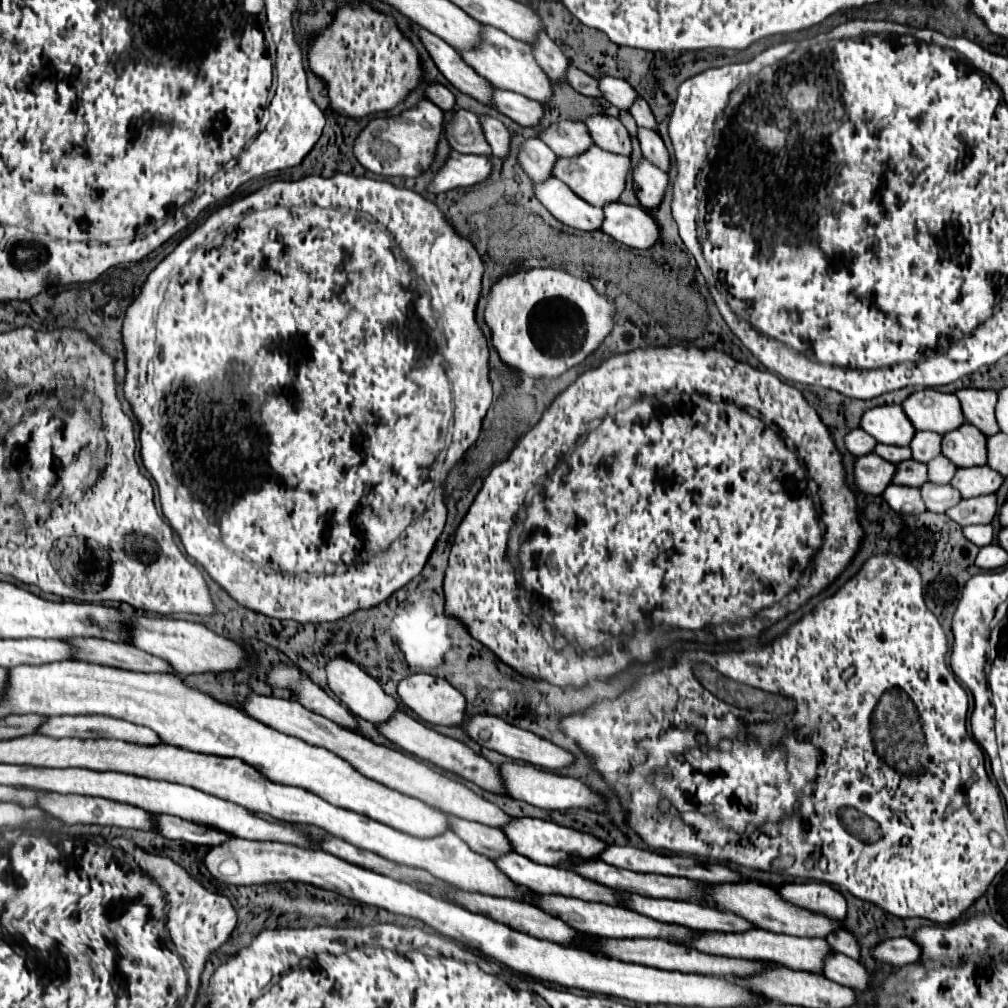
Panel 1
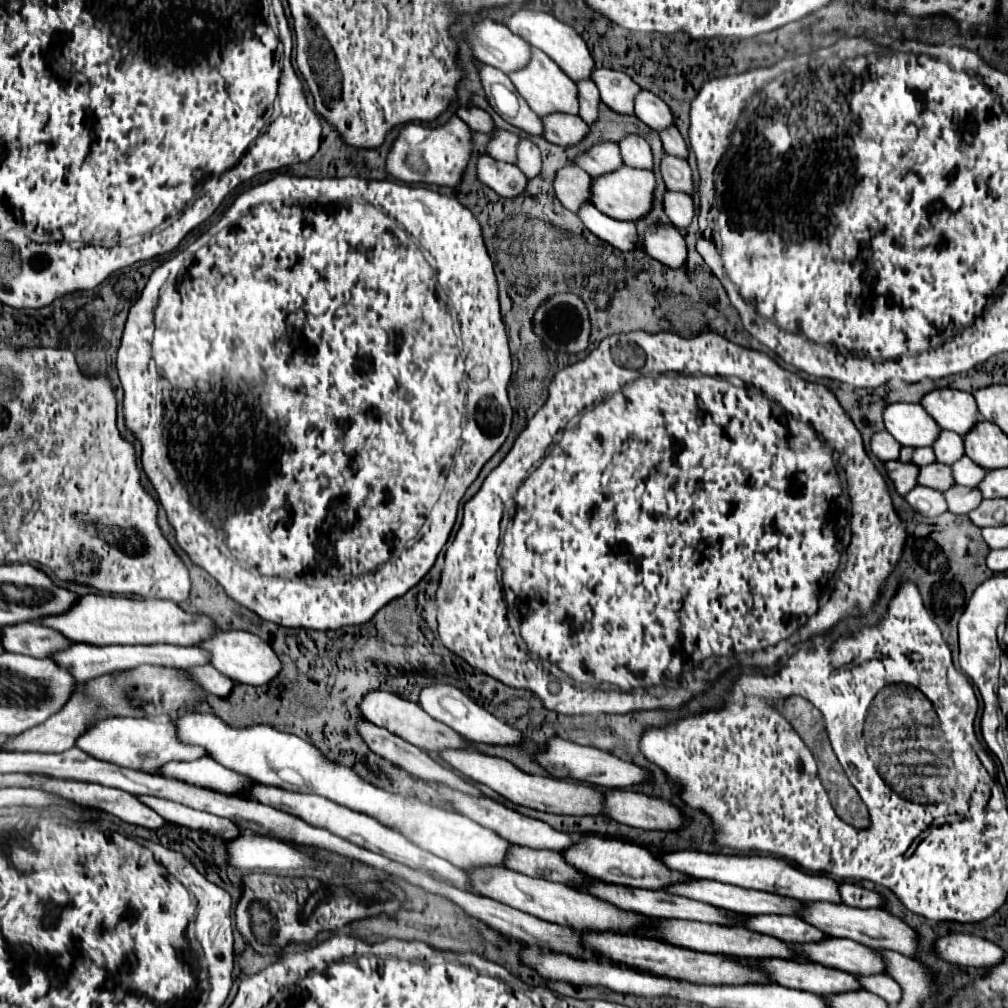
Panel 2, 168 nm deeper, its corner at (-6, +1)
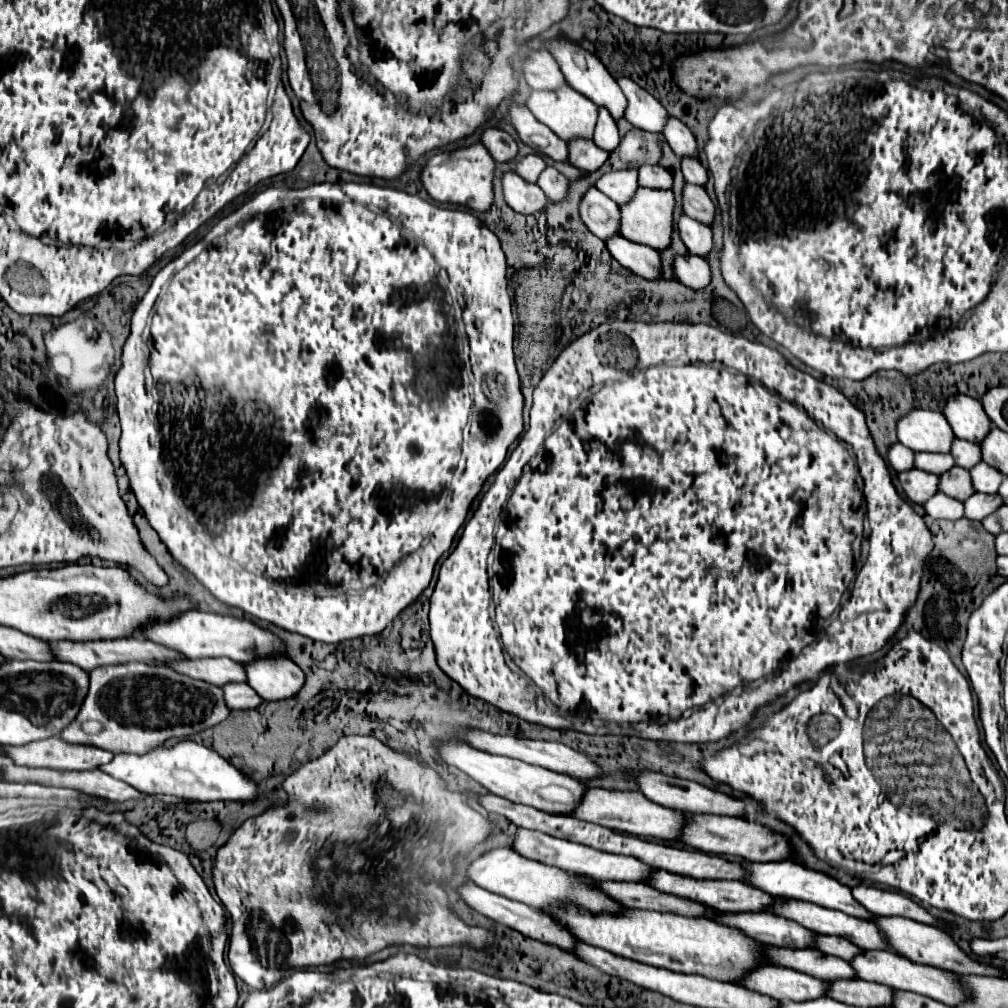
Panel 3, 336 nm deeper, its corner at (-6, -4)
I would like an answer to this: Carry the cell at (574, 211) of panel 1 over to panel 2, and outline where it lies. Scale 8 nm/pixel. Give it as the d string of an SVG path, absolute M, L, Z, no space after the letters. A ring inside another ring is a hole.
M584 205L578 211L578 217L582 219L584 227L590 229L596 237L610 243L612 247L620 249L622 253L628 253L638 243L638 231L636 225L630 221L616 221L606 215L602 215L594 205Z

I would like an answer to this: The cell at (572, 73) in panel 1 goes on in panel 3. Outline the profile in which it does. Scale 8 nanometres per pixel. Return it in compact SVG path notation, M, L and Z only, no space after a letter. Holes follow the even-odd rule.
M626 76L616 78L616 82L628 100L624 118L640 130L660 132L662 124L668 116L668 112L662 108L662 104L652 94L648 94L644 88L640 88L636 82L632 82Z

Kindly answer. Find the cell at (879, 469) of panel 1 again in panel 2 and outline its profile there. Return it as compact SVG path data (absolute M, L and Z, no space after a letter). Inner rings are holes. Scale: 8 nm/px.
M888 461L884 463L888 477L892 479L896 491L904 497L908 491L914 489L914 485L918 485L918 471L920 467L914 463L902 463L902 461Z

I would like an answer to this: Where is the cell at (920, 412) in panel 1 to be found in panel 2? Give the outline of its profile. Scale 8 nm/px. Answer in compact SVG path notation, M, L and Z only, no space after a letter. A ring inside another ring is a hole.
M936 389L922 399L922 407L948 431L966 435L978 423L978 409L972 393L958 389Z

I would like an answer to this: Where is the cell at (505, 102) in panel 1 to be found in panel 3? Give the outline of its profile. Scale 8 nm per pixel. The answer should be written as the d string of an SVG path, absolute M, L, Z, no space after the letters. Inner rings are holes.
M574 138L568 142L568 162L580 168L582 172L598 170L606 158L608 152L598 148L590 138Z

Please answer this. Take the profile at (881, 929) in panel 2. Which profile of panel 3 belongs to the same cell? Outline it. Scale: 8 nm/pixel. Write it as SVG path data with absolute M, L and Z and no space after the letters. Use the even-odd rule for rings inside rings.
M880 916L880 918L872 918L872 922L878 926L880 934L884 936L884 940L890 944L890 948L894 948L896 954L916 962L916 964L926 964L926 966L934 966L934 968L942 968L948 972L960 972L960 974L986 974L986 976L1004 976L1000 970L986 966L982 962L972 960L970 956L966 956L956 942L940 928L936 926L928 926L928 924L920 924L916 920L910 918L902 918L902 916Z

